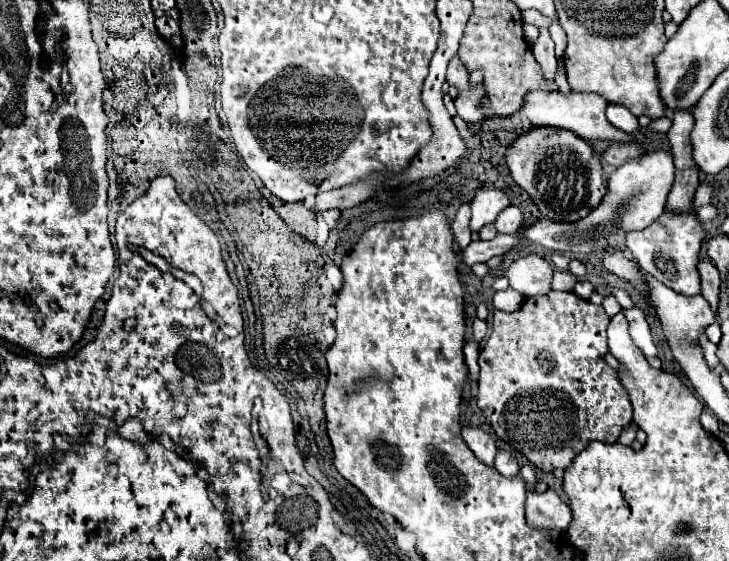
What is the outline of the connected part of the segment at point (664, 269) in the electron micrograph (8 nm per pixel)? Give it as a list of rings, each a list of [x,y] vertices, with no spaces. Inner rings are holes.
[[[661,214],[649,230],[641,232],[629,232],[627,234],[627,248],[637,258],[639,266],[647,270],[651,276],[655,276],[661,284],[667,288],[683,294],[683,296],[695,296],[699,294],[699,274],[697,274],[697,262],[699,262],[699,250],[703,242],[703,228],[697,216],[691,214]]]

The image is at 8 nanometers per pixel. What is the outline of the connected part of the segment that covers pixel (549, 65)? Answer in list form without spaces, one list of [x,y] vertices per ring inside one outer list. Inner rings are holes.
[[[539,28],[539,38],[531,46],[531,50],[533,50],[533,56],[537,58],[537,62],[541,64],[541,68],[545,70],[545,78],[553,80],[555,70],[557,70],[557,58],[555,58],[553,40],[551,40],[547,28]]]

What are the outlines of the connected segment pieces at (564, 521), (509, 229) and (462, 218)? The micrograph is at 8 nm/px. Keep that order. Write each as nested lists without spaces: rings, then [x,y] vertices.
[[[551,488],[541,494],[531,490],[527,492],[525,518],[533,528],[565,532],[571,524],[571,508]]]
[[[507,206],[495,220],[497,232],[499,234],[513,234],[517,232],[517,228],[523,222],[523,212],[519,210],[519,206]]]
[[[463,204],[455,216],[455,222],[453,222],[453,236],[455,236],[455,242],[459,244],[459,248],[467,248],[469,242],[471,242],[471,230],[469,230],[469,218],[471,218],[471,210],[469,210],[469,204]]]

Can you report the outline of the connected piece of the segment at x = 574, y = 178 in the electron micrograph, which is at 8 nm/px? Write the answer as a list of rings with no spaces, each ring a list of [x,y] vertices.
[[[533,126],[505,150],[505,164],[513,180],[533,198],[541,214],[549,220],[581,220],[601,204],[605,194],[601,160],[587,140],[565,128]]]

